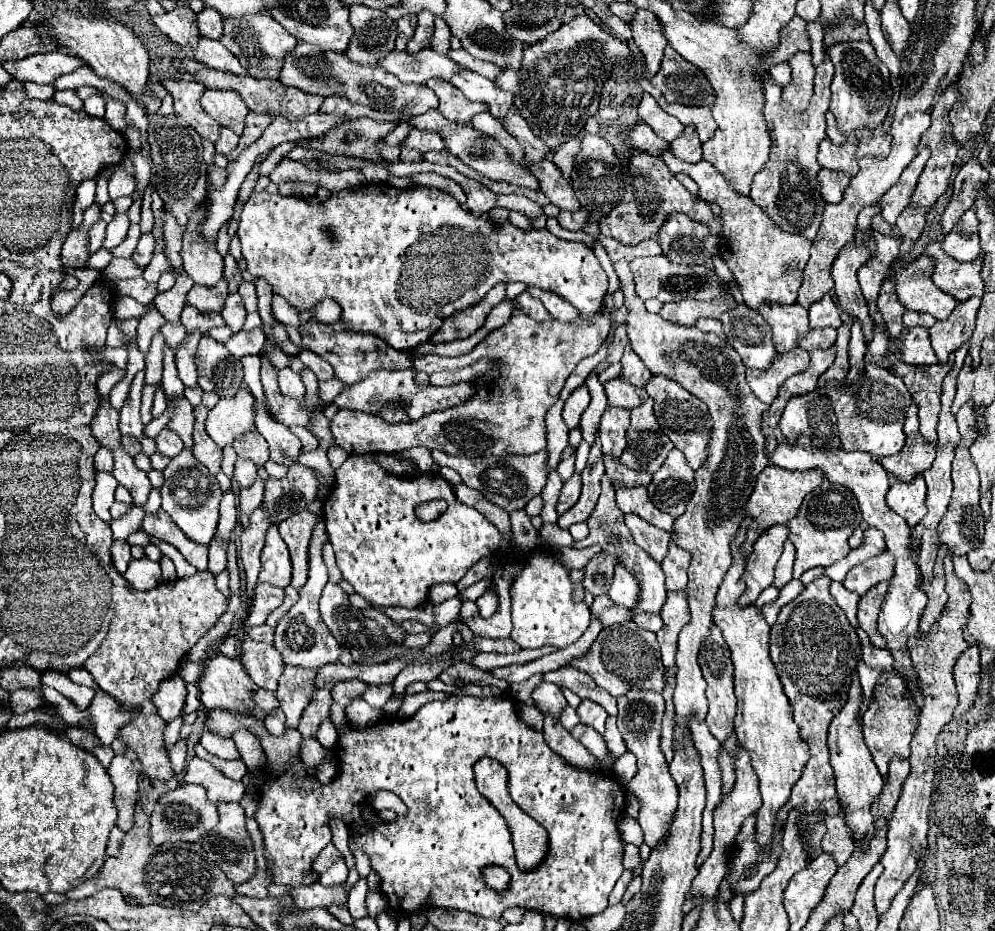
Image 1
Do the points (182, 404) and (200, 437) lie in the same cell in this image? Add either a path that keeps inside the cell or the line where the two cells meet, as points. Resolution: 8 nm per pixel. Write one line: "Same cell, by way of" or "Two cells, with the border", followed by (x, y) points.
Two cells, with the border (192, 449), (194, 445), (192, 436), (194, 425), (194, 406)

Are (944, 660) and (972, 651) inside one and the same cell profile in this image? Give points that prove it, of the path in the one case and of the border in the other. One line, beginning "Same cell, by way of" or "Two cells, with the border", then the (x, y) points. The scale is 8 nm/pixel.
Two cells, with the border (954, 718), (954, 712), (958, 705), (958, 691), (954, 675), (952, 674), (952, 668), (955, 666), (956, 656), (961, 655), (967, 649), (969, 643)

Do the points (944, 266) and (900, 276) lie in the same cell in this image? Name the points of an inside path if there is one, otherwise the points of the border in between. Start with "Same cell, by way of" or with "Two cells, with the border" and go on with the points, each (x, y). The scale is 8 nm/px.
Two cells, with the border (924, 254), (936, 259), (932, 282), (939, 289), (945, 291), (945, 293), (952, 295), (958, 302)

